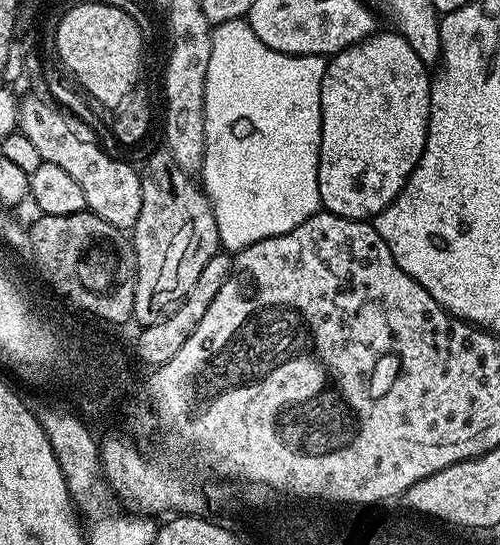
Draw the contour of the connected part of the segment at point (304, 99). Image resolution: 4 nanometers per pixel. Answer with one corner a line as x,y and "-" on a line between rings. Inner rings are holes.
245,19
227,21
213,27
211,61
207,61
207,81
205,82
205,156
199,179
203,184
205,194
209,197
210,205
213,206
213,216
221,238
220,246
226,252
236,253
247,245
255,245
255,241
291,233
291,229
295,229
295,225
303,225
303,221
307,221
307,217
322,210
317,166
321,148
321,86
326,62
327,59
324,55
288,55
263,45
263,41
259,41
259,37
255,37
251,25

